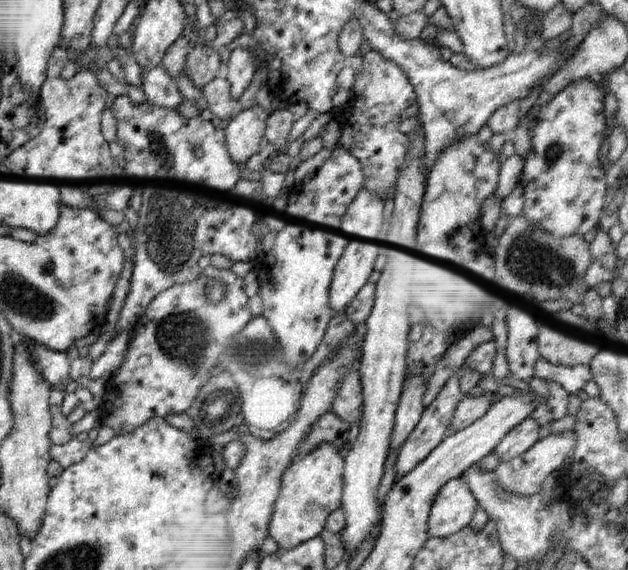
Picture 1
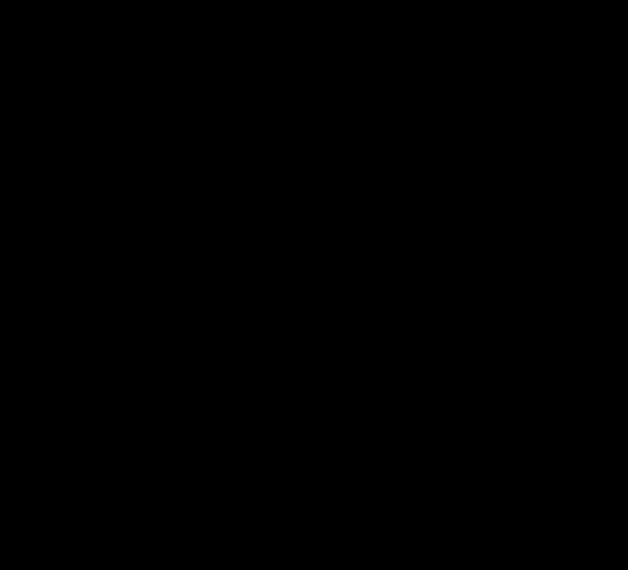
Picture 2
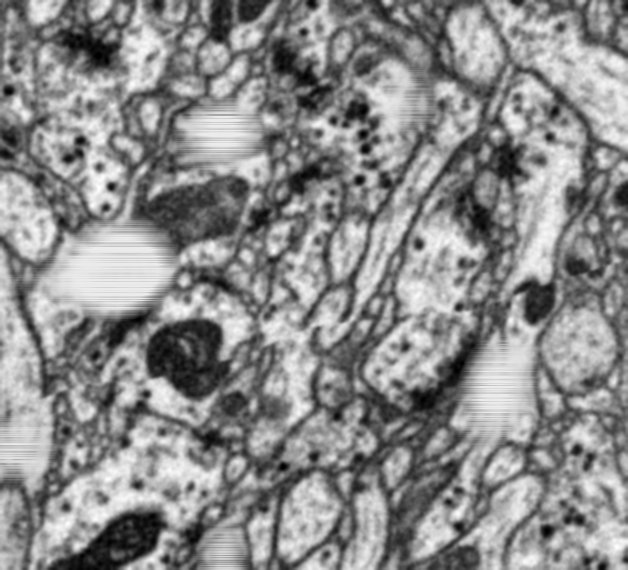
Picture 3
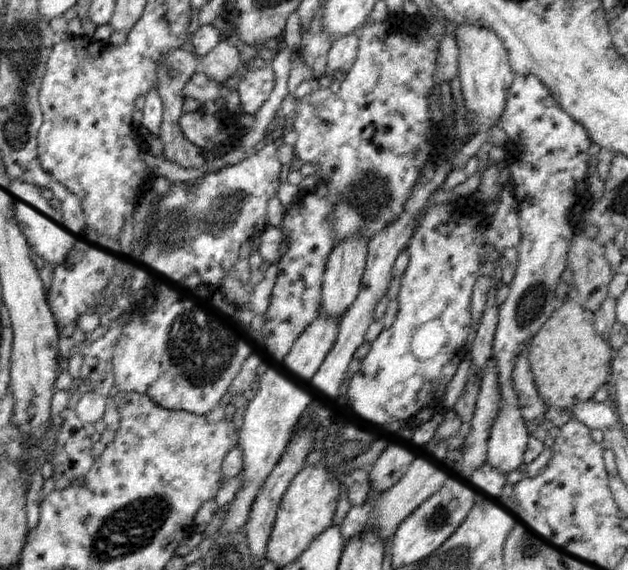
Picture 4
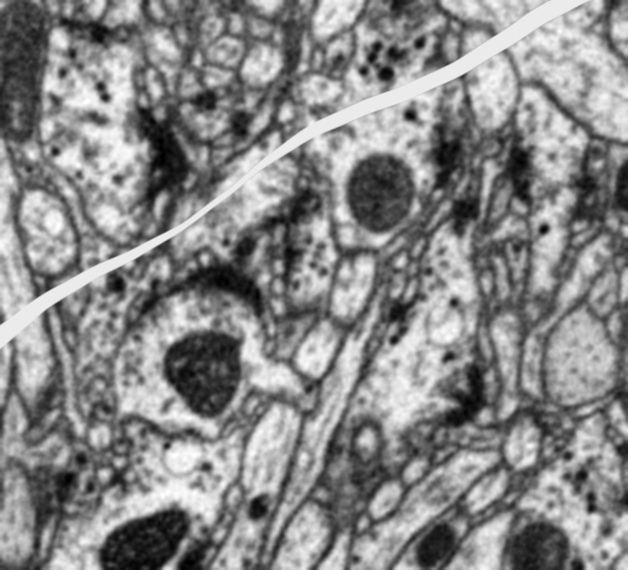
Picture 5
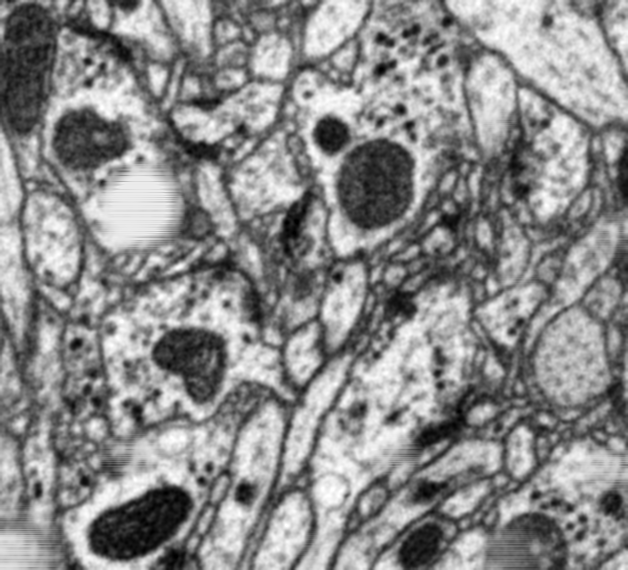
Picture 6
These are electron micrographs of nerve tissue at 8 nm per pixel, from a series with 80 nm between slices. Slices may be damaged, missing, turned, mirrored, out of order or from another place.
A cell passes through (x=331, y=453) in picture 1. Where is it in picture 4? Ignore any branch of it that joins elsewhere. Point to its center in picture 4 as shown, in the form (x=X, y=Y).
(x=309, y=507)

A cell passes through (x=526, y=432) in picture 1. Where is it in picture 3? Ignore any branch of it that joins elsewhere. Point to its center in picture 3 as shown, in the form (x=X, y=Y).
(x=510, y=461)

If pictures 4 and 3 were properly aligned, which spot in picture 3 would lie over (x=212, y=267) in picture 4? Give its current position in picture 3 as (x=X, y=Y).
(x=213, y=254)

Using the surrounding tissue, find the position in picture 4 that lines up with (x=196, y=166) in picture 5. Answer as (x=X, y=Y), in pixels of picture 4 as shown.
(x=191, y=176)

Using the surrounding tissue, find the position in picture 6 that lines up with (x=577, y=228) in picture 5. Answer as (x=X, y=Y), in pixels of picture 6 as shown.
(x=575, y=230)

